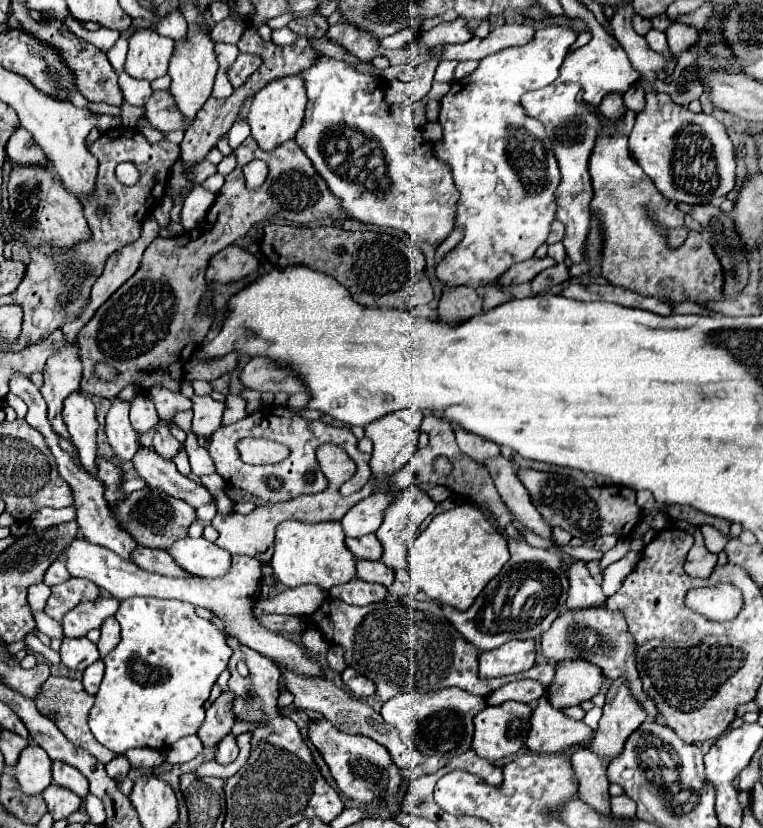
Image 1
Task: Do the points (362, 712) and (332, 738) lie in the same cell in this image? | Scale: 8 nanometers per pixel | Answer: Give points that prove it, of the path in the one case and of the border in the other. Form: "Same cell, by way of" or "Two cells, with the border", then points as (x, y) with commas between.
Two cells, with the border (323, 717), (327, 718), (341, 732), (362, 734), (385, 746), (393, 762), (402, 770)

